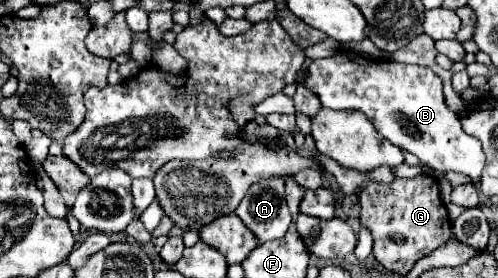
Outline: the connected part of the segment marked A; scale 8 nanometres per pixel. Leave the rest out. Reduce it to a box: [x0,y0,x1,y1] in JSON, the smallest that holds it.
[235,177,291,243]

